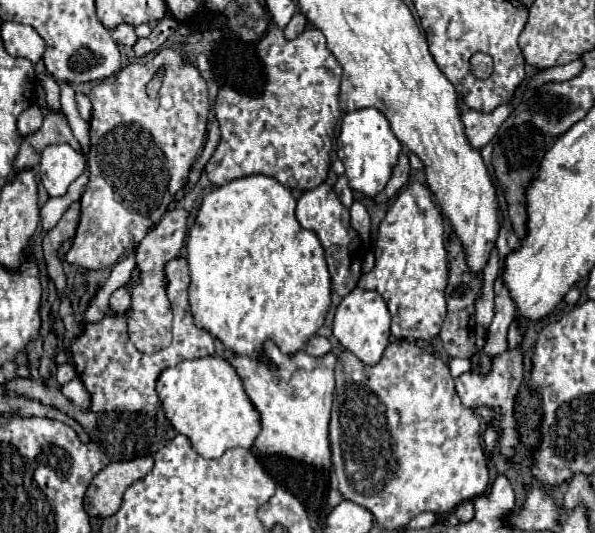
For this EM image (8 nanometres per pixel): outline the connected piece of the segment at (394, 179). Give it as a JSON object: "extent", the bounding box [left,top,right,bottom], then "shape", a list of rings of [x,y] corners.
{"extent":[373,154,409,204],"shape":[[[401,154],[401,156],[399,156],[399,162],[397,162],[393,174],[391,174],[389,184],[383,188],[383,192],[379,192],[379,194],[373,198],[375,204],[385,204],[389,198],[393,198],[393,196],[401,190],[401,186],[407,182],[407,178],[409,178],[409,160],[407,160],[405,154]]]}

